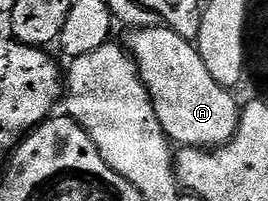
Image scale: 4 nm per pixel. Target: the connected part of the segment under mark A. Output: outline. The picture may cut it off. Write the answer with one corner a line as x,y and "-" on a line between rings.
157,24
158,26
150,26
147,30
134,30
130,34
130,42
128,41
128,53
133,58
136,65
138,65
138,74
142,77
142,83
146,85
146,91
150,93
150,98
154,101
156,108
156,116
160,120
160,124
164,128
166,137
170,139
171,143
177,144
182,148
217,148
224,145
225,142
230,141
238,130
238,116
240,113
240,102
233,98
231,91
225,86
216,84
216,80
212,80
212,72
208,72
208,68
204,68
204,60
200,56
197,45
191,39
180,36
171,30
165,24

